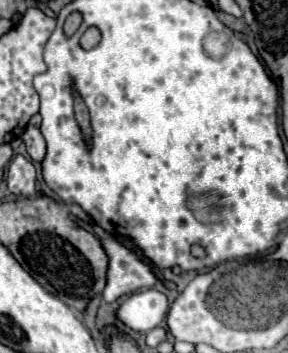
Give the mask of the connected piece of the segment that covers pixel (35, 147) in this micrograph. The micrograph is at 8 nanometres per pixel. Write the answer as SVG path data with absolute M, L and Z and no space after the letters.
M28 125L22 133L22 141L26 143L26 151L28 155L34 159L34 161L42 161L44 159L44 153L46 153L46 141L40 133L38 127L34 125Z

